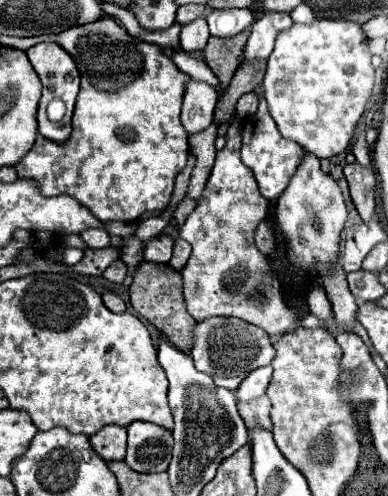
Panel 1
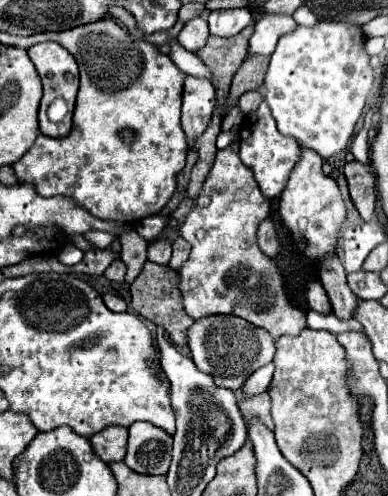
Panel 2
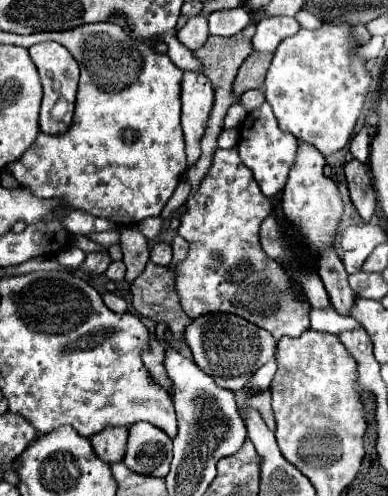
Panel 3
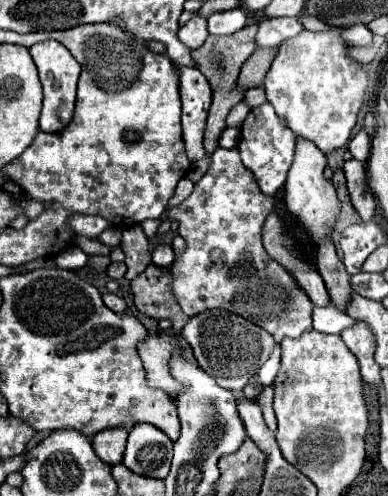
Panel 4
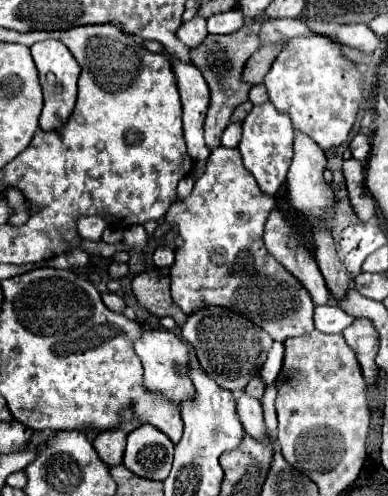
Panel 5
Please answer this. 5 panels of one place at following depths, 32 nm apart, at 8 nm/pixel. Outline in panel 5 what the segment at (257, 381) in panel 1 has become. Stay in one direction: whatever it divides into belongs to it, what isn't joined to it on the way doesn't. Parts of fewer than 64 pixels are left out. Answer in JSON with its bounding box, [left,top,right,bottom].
[258,344,284,384]

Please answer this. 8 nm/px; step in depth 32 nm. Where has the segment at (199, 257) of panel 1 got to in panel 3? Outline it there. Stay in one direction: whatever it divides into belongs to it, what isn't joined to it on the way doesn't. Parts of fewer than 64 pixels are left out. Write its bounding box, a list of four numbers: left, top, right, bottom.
[174,146,310,340]

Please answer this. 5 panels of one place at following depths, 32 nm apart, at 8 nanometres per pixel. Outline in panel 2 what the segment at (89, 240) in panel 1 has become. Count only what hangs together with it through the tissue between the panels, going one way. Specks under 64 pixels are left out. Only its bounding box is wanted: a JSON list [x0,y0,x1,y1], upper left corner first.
[84,230,114,248]

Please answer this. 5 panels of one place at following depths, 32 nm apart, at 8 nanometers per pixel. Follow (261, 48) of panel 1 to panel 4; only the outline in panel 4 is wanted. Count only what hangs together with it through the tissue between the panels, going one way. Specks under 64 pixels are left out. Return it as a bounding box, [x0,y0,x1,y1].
[256,17,302,48]

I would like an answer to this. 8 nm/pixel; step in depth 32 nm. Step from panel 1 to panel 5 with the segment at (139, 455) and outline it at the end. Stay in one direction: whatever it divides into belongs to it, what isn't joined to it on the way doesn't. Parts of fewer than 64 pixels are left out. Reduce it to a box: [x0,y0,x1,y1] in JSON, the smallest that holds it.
[124,424,174,480]

